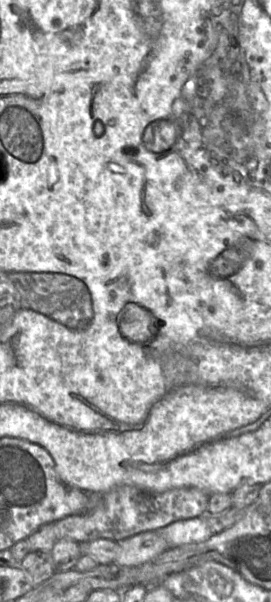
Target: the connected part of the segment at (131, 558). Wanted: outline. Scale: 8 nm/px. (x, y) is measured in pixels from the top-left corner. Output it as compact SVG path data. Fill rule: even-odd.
M157 530L145 531L118 542L119 553L116 557L115 563L127 567L139 566L154 559L170 548L166 540Z

